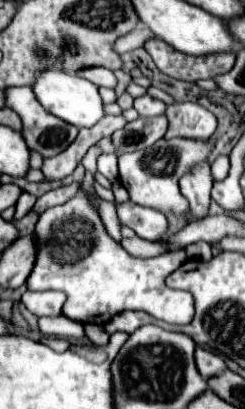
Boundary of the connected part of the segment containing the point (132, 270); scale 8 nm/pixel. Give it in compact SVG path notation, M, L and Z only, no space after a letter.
M77 193L71 197L67 203L49 207L41 213L35 229L35 247L37 247L37 257L31 275L27 277L27 289L29 291L47 291L47 289L57 289L67 295L65 305L63 305L63 315L79 321L79 323L95 323L95 325L107 325L109 319L123 311L147 311L155 319L175 323L175 325L185 325L193 319L193 295L187 291L175 291L165 285L165 277L173 273L181 263L187 261L185 249L175 249L169 253L163 253L153 259L135 259L131 257L117 241L109 237L105 231L105 225L97 213L97 205L91 197L85 197L83 193Z

